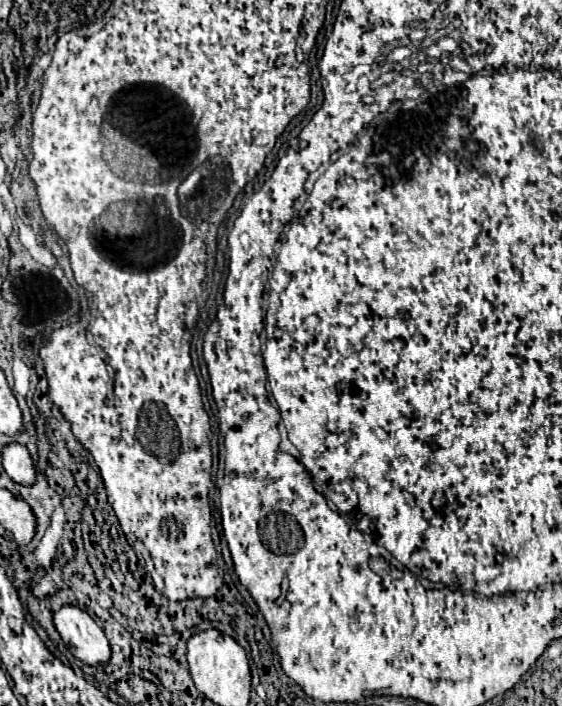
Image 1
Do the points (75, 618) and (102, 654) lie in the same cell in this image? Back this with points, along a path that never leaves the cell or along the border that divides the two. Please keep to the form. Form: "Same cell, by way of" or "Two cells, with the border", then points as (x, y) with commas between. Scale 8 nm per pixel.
Same cell, by way of (83, 625), (86, 635)

